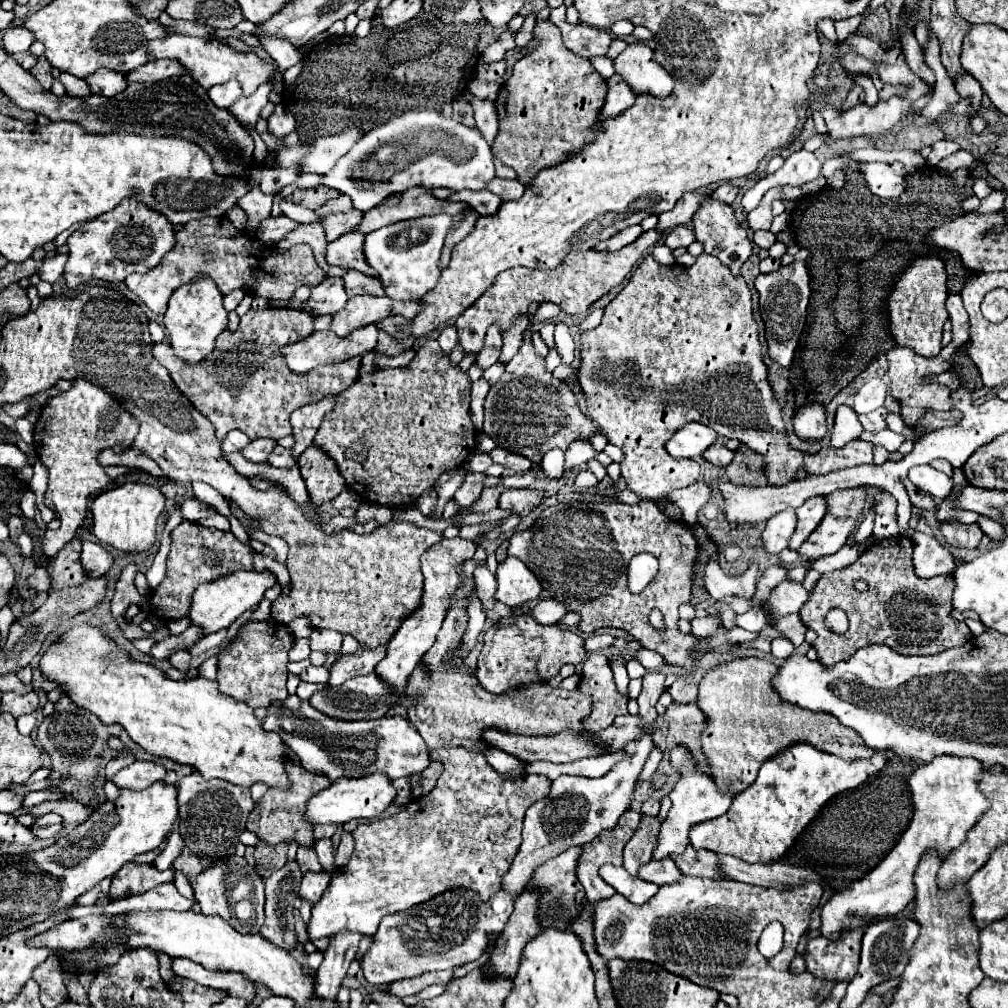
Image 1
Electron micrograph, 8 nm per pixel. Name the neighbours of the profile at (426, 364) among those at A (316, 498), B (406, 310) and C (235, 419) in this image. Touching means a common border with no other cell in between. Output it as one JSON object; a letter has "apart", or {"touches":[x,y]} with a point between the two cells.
{"A":{"touches":[333,461]},"B":"apart","C":{"touches":[349,386]}}

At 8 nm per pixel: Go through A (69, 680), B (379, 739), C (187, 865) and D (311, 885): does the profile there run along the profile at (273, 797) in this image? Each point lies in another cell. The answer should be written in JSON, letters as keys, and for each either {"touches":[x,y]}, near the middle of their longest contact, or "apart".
{"A":{"touches":[287,777]},"B":{"touches":[316,773]},"C":{"touches":[249,814]},"D":"apart"}

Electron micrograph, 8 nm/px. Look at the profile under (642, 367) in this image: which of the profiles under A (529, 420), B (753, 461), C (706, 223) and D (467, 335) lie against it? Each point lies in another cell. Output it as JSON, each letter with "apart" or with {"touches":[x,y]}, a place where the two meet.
{"A":{"touches":[591,419]},"B":{"touches":[761,457]},"C":{"touches":[722,264]},"D":{"touches":[638,263]}}

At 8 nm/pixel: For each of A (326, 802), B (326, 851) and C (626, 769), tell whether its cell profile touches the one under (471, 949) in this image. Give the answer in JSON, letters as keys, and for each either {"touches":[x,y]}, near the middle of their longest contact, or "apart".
{"A":"apart","B":"apart","C":{"touches":[507,893]}}

